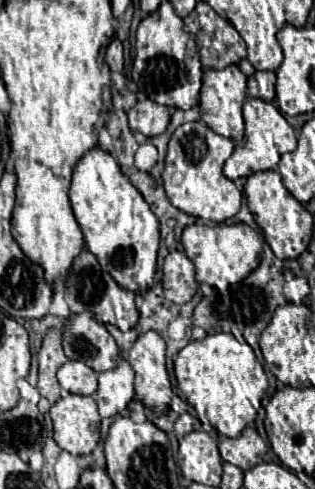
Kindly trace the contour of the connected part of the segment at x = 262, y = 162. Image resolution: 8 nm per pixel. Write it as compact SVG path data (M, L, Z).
M247 99L245 101L245 105L243 105L245 137L243 137L241 143L235 145L233 155L225 162L223 174L227 178L234 181L238 178L249 177L251 173L257 173L257 171L267 171L267 169L277 167L281 153L275 145L275 137L273 137L271 123L269 123L269 121L275 121L277 117L283 117L283 115L271 103L261 101L261 99Z

